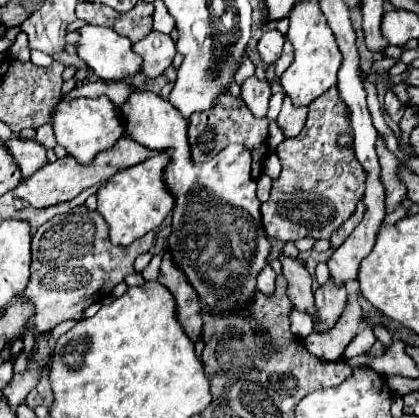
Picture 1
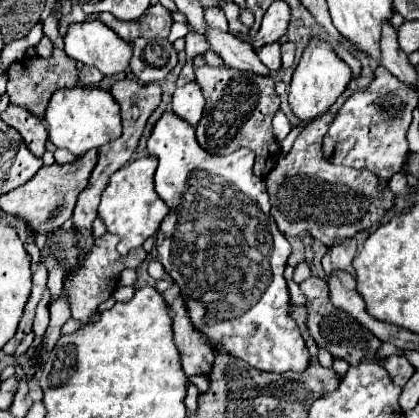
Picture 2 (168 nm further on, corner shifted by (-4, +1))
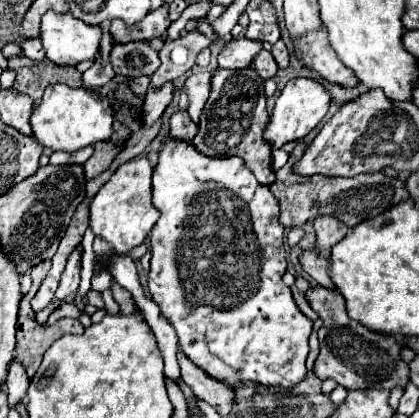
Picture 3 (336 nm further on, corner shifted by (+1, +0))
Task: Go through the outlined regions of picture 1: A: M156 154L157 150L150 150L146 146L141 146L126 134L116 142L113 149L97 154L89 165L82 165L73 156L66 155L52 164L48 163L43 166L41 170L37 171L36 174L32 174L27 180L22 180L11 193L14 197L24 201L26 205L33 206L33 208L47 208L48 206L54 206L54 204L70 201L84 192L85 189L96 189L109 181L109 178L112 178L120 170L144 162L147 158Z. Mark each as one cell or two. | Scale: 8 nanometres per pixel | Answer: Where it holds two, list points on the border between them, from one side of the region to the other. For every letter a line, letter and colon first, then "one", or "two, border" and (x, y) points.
A: one

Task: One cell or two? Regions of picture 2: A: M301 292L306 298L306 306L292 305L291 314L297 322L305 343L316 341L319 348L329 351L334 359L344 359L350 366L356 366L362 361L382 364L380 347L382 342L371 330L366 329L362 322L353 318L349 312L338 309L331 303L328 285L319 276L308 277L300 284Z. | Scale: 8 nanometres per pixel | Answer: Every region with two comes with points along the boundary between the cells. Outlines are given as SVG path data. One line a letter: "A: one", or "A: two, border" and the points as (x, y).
A: two, border (306, 306), (306, 326), (313, 338)

